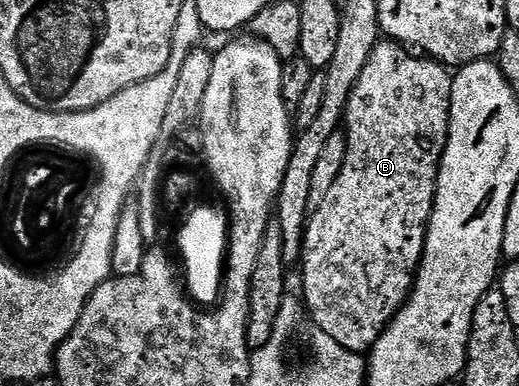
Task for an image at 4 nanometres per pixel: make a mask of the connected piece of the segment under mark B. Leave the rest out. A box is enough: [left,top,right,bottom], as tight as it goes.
[300,38,451,354]

